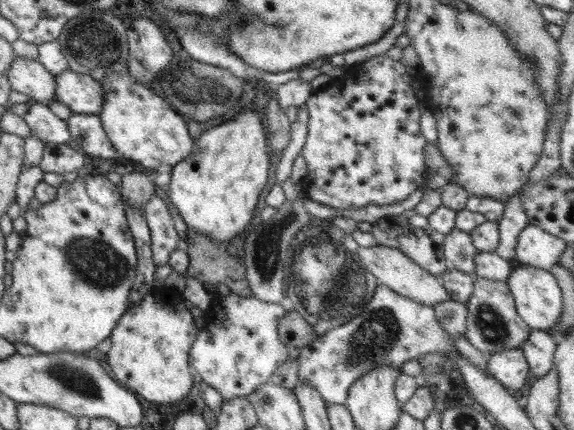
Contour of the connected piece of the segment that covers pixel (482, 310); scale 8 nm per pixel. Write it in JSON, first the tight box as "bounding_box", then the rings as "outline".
{"bounding_box":[466,276,532,357],"outline":[[[474,276],[474,289],[467,305],[466,338],[487,357],[507,349],[520,349],[532,329],[516,311],[507,281]]]}

